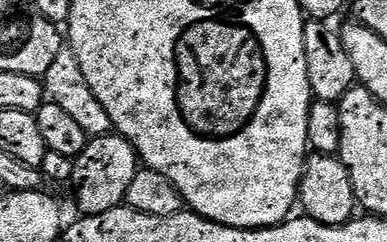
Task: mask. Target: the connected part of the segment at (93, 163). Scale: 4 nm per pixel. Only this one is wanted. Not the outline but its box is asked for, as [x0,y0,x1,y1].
[74,132,140,217]

